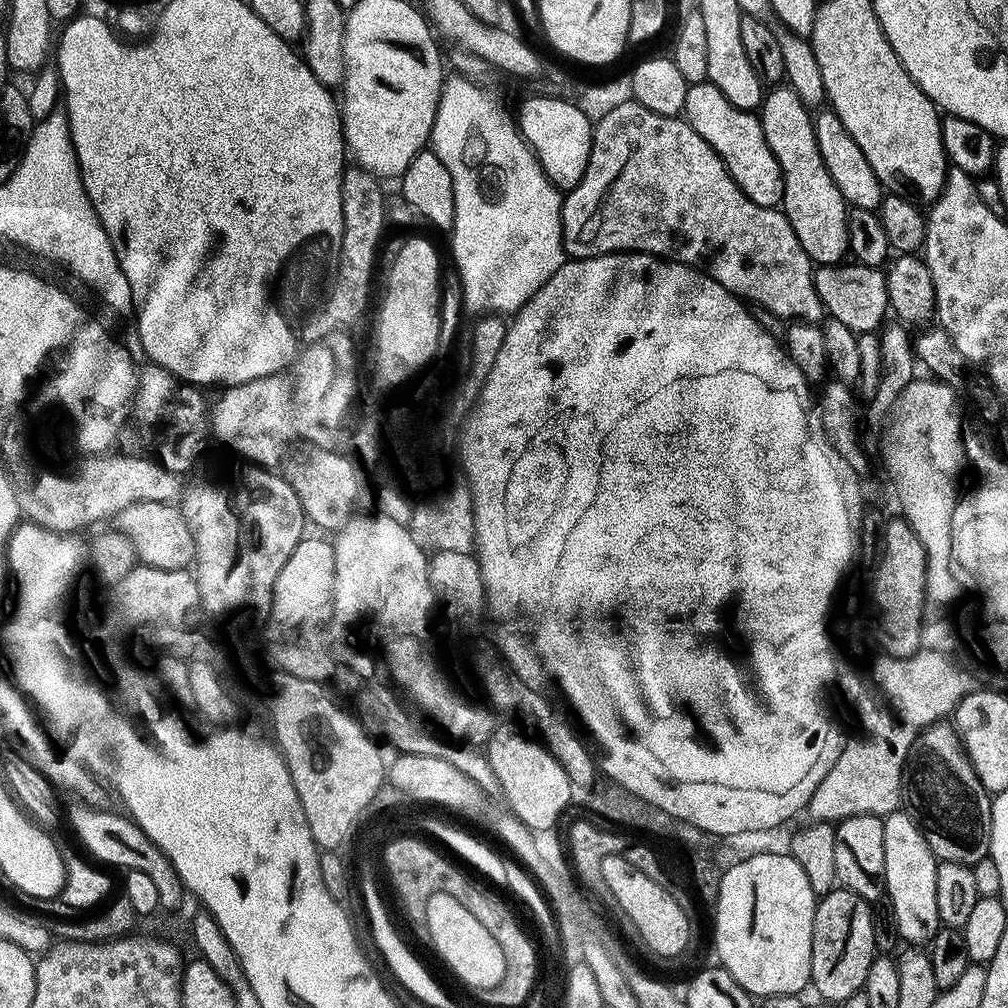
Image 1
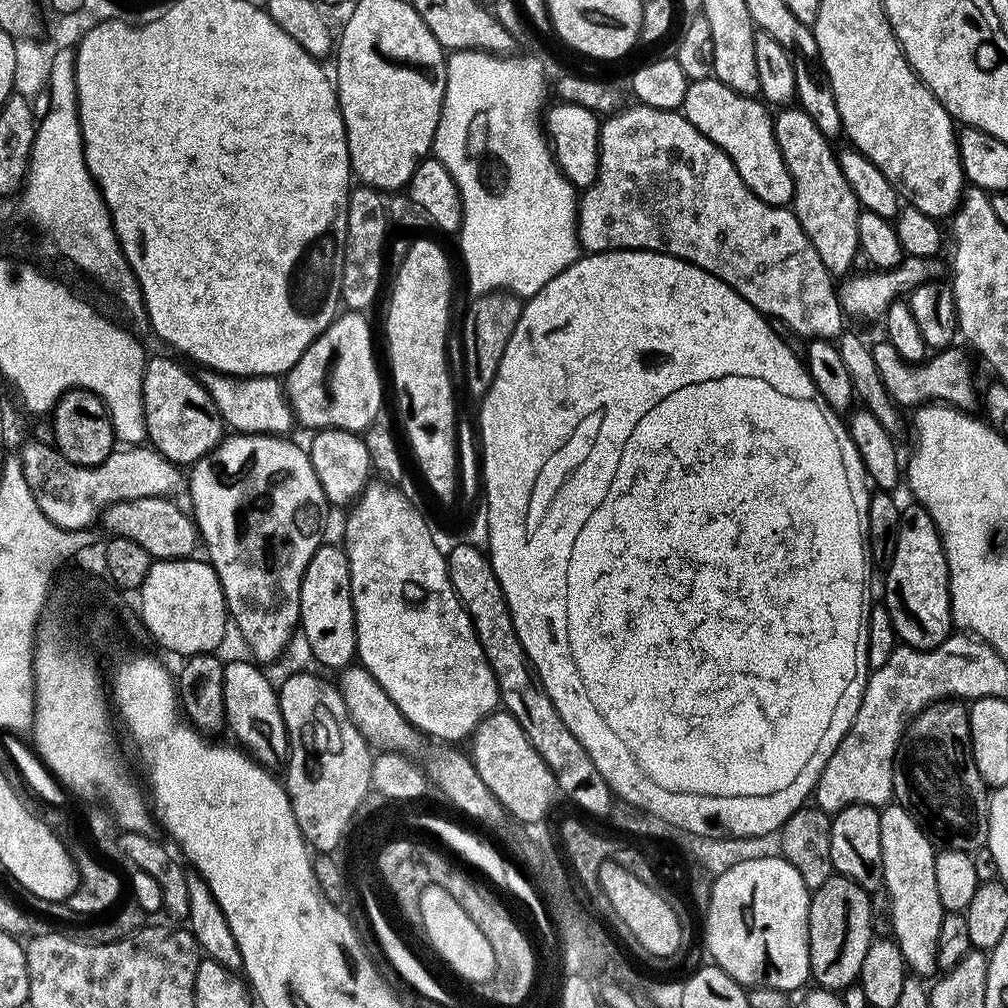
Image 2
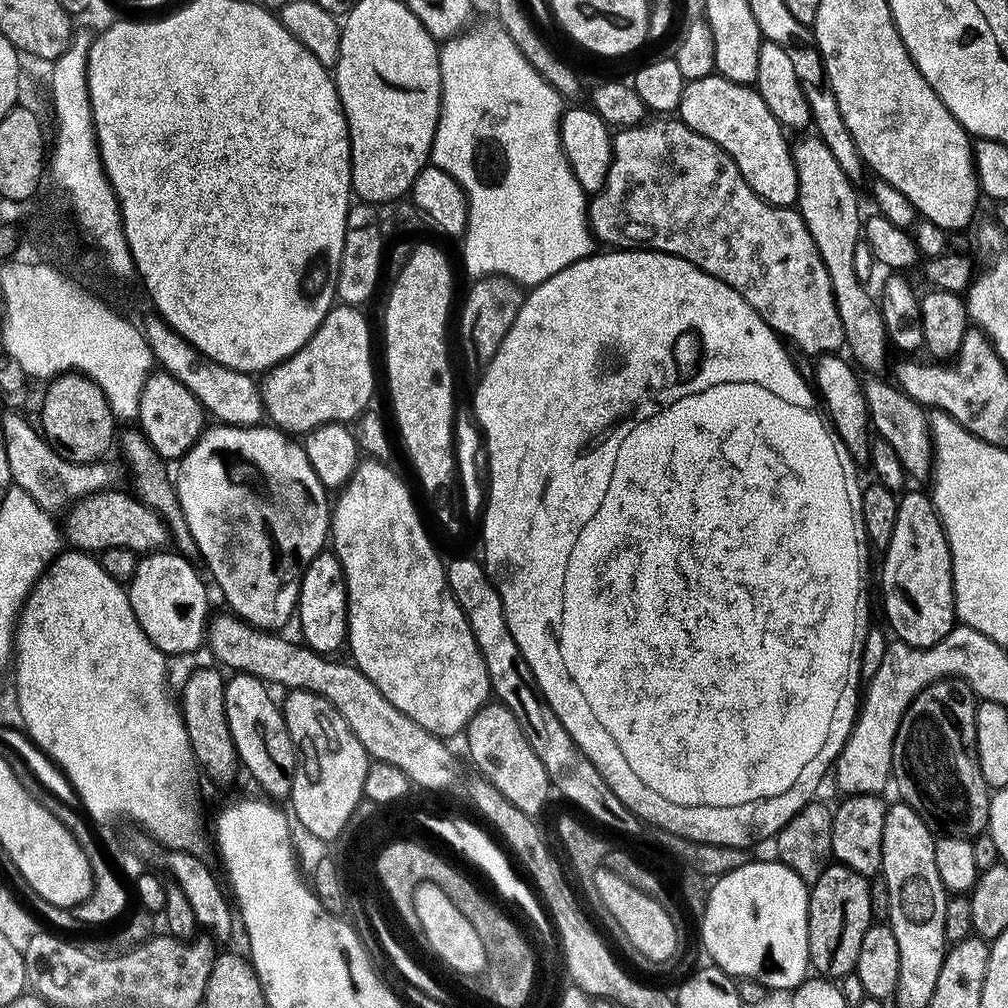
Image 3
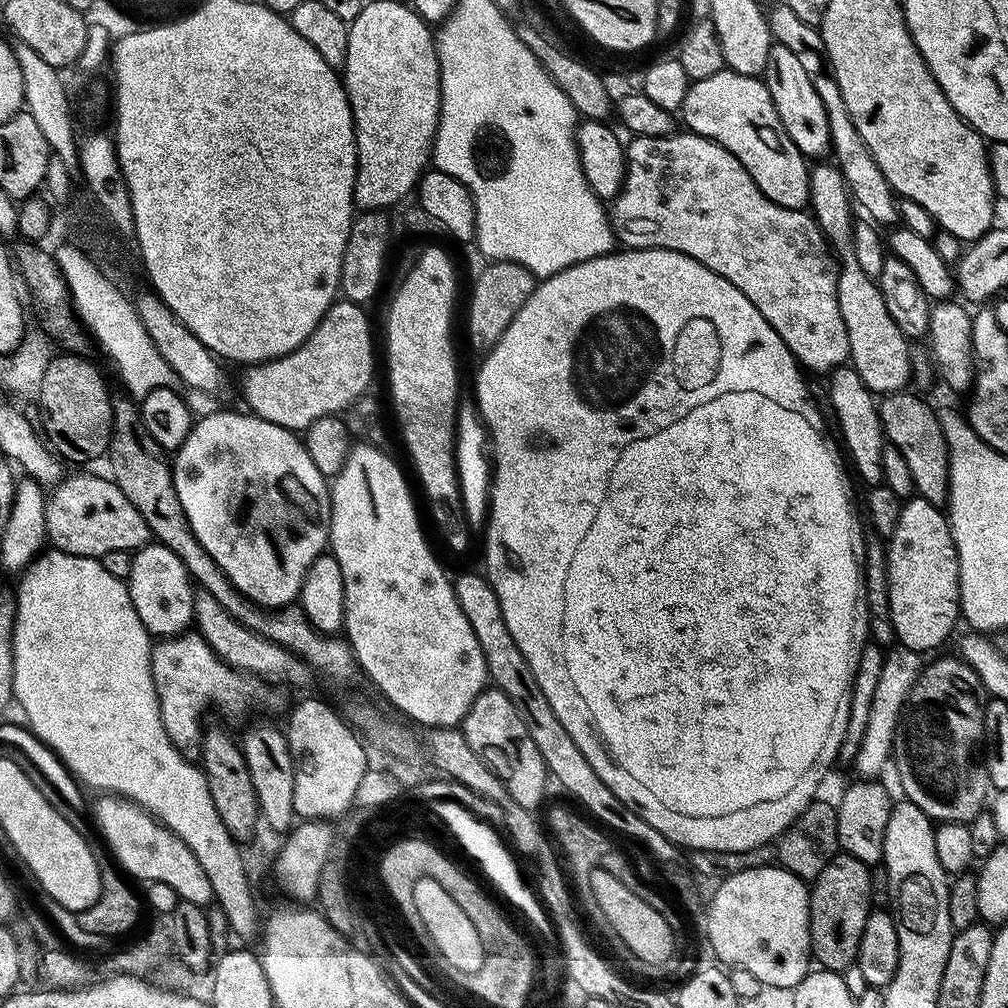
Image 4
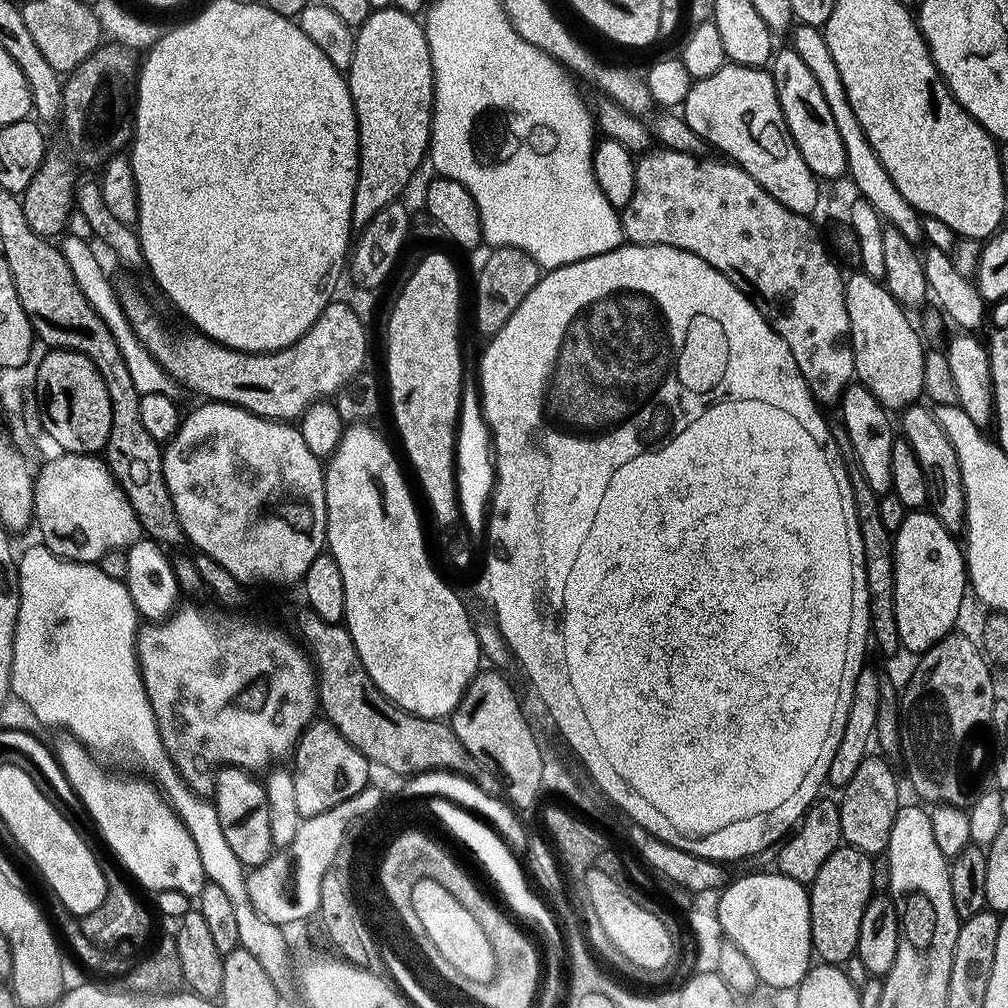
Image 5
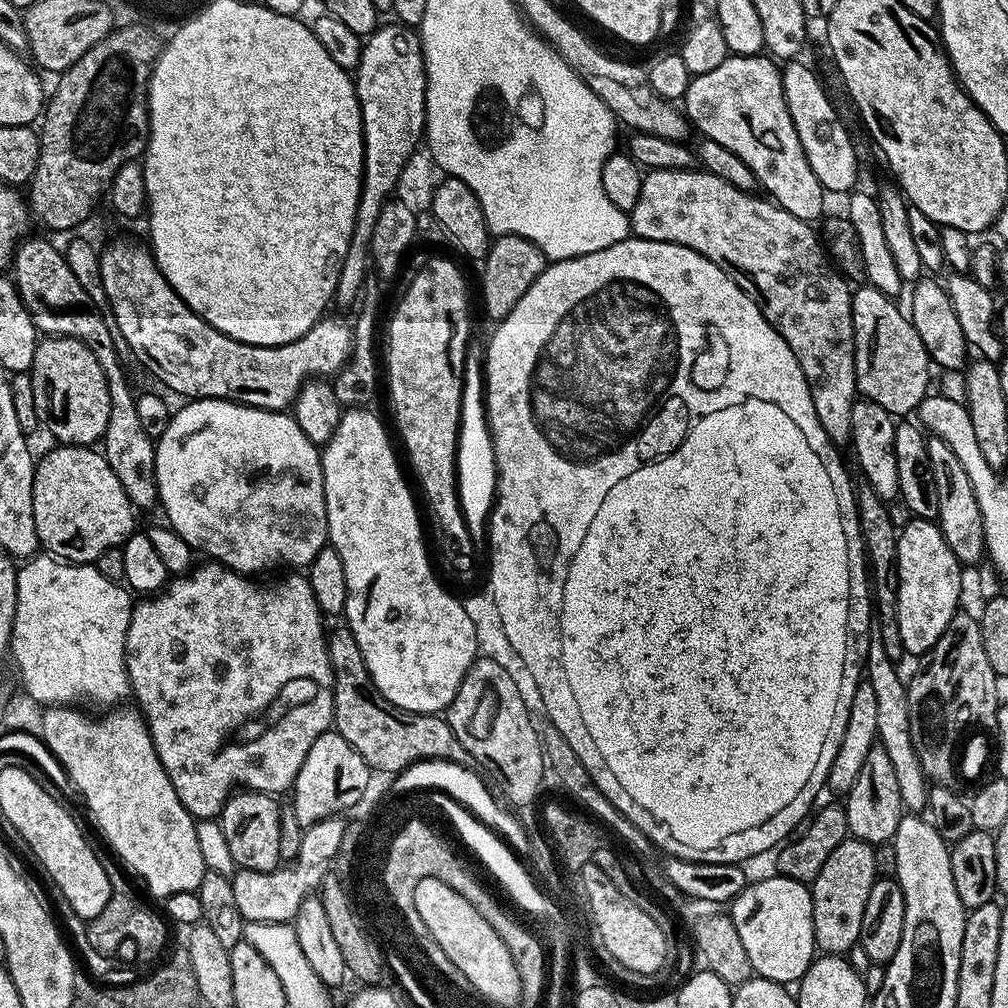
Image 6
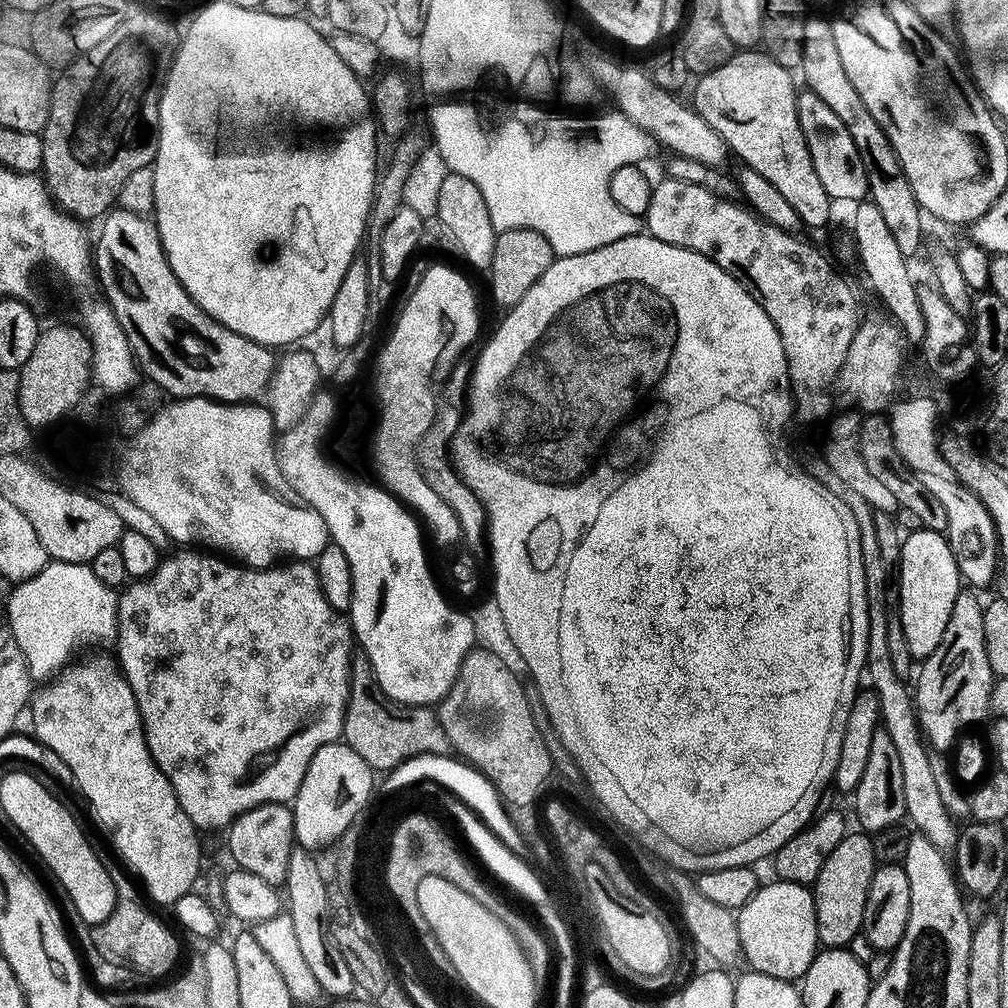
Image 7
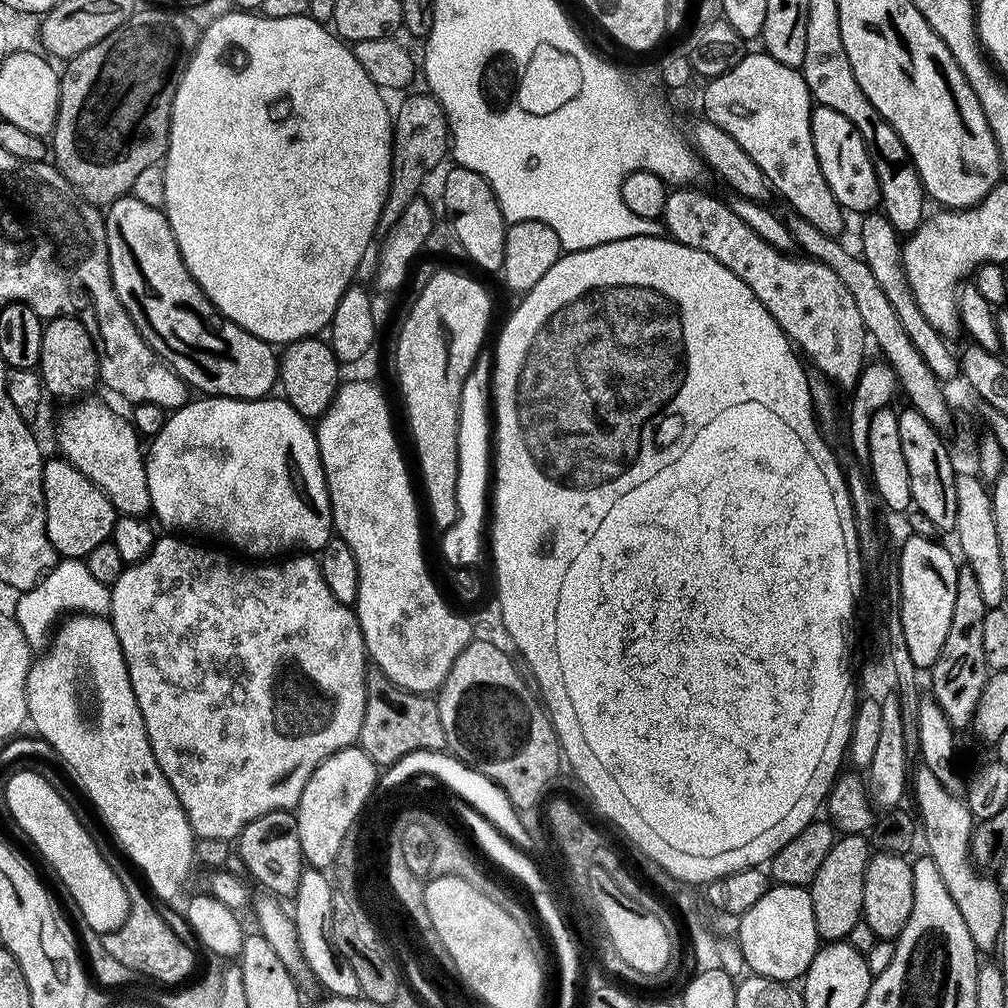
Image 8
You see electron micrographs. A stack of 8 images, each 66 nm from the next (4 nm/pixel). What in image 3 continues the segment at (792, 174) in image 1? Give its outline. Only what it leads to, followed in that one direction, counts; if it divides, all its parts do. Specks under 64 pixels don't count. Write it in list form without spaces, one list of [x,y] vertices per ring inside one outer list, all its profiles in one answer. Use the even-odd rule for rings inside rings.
[[[804,136],[797,144],[795,141],[791,149],[794,170],[798,174],[795,207],[806,222],[806,230],[810,230],[810,238],[814,238],[818,246],[818,254],[822,254],[822,262],[826,262],[838,306],[838,318],[842,318],[847,351],[852,351],[851,359],[861,369],[864,367],[865,373],[883,373],[890,353],[886,326],[877,297],[864,289],[867,288],[865,281],[857,278],[854,270],[854,246],[862,242],[862,215],[856,192],[852,189],[853,181],[842,170],[842,166],[838,166],[834,154],[830,154],[830,146],[826,146],[819,136]]]

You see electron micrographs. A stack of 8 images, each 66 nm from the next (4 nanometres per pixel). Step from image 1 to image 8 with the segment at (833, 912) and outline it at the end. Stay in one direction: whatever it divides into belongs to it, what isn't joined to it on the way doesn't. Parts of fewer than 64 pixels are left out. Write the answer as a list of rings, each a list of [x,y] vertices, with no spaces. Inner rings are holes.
[[[844,834],[830,846],[830,854],[826,854],[818,874],[814,874],[814,882],[810,886],[816,934],[824,942],[847,941],[850,930],[864,915],[862,906],[862,890],[866,886],[866,866],[874,855],[870,840],[864,834]]]

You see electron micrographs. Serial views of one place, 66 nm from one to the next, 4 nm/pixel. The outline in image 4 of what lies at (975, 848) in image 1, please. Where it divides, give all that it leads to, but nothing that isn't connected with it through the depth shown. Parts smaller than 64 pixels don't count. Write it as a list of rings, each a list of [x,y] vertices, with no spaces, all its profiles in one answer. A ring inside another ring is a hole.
[[[952,654],[940,656],[933,664],[925,663],[921,667],[920,676],[908,695],[906,710],[900,713],[900,723],[896,725],[896,736],[892,739],[892,756],[900,788],[904,791],[902,796],[918,806],[918,810],[922,810],[922,814],[926,814],[934,822],[969,825],[985,811],[989,803],[987,767],[981,761],[979,764],[972,760],[984,734],[985,703],[976,671],[965,660],[960,659],[959,655]]]

